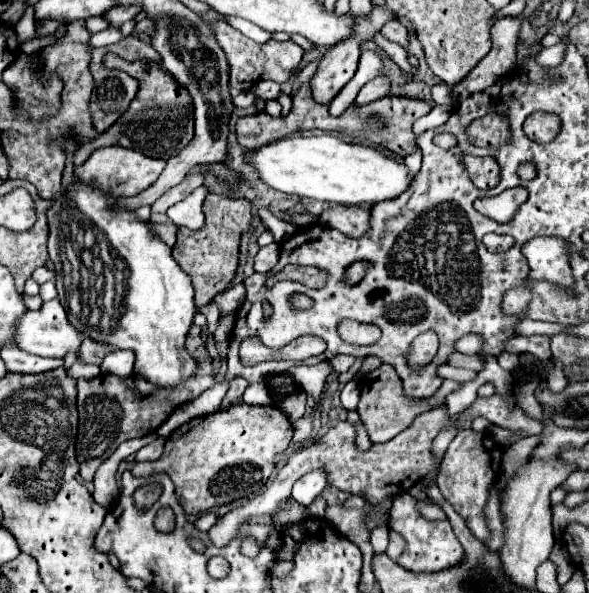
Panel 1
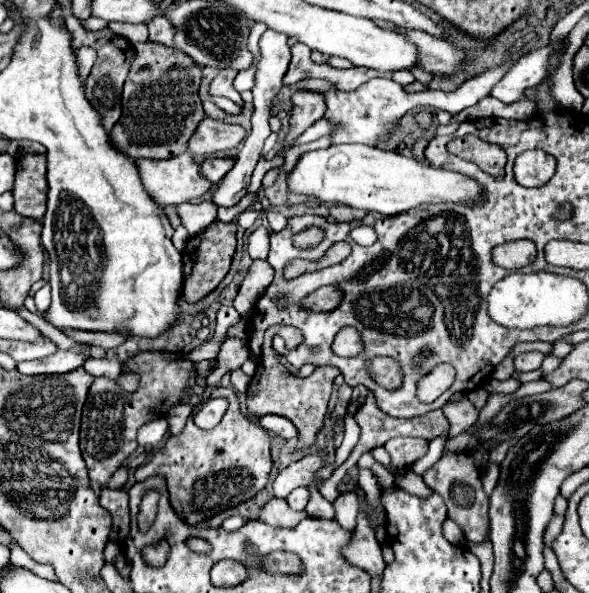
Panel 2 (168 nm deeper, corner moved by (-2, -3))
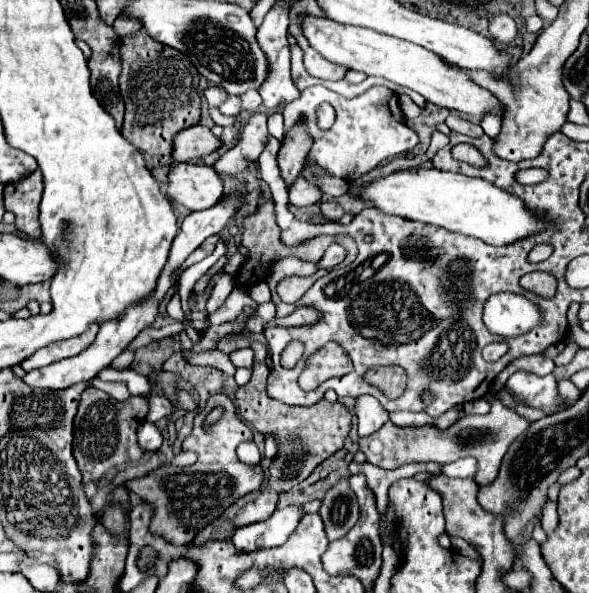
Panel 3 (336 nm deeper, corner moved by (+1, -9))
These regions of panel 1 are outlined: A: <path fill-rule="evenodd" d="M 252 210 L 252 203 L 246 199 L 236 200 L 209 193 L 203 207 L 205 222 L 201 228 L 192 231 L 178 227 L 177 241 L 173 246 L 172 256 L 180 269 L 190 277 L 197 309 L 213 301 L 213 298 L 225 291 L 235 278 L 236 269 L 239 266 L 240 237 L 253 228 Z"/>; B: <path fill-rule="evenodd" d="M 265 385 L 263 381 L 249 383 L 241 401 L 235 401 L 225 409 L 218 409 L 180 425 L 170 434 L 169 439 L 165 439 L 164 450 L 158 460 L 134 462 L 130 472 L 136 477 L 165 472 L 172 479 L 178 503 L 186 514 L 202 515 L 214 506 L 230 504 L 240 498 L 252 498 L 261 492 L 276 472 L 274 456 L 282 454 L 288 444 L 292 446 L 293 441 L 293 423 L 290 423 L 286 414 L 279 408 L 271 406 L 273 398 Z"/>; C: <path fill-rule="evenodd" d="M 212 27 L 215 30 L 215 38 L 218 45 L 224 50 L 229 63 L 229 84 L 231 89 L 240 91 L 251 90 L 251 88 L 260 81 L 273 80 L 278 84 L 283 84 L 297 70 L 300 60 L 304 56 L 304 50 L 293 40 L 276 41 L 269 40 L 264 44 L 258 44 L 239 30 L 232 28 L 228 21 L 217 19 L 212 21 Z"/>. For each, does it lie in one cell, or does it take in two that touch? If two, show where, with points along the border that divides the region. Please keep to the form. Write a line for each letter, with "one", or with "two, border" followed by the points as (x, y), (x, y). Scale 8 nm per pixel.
A: one
B: two, border (241, 401), (249, 405), (270, 405)
C: one

